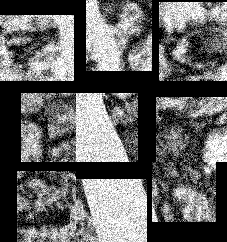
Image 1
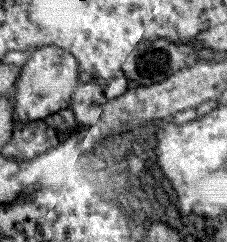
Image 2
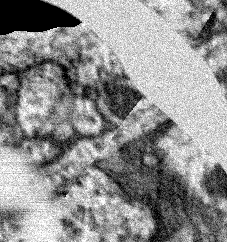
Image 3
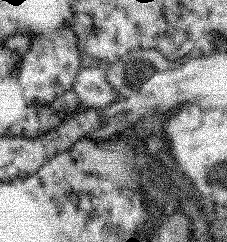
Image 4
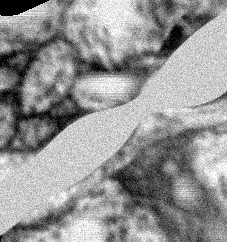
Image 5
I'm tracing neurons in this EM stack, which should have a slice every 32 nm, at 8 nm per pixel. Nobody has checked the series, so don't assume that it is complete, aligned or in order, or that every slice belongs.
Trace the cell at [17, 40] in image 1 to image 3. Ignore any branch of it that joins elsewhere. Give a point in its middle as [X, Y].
[9, 83]

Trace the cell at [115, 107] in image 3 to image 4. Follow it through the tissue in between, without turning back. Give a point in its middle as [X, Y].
[140, 71]

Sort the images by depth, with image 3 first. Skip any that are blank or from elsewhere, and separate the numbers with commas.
3, 4, 5, 2, 1

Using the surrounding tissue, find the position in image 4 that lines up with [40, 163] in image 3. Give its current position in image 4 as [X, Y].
[35, 132]

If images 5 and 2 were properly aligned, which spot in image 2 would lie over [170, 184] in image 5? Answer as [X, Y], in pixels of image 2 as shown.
[130, 178]

